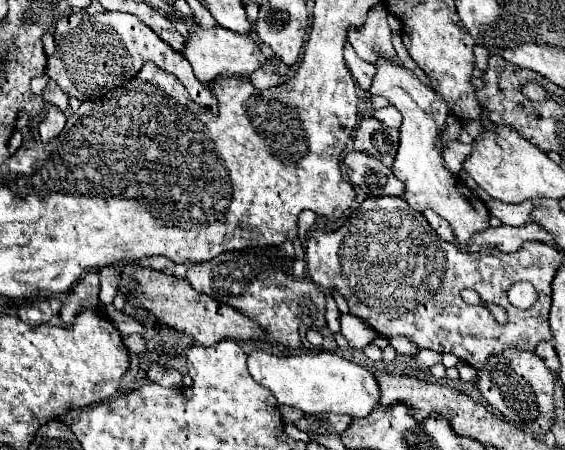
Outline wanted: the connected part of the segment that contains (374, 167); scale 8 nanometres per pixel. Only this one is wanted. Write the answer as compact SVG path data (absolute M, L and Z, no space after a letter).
M350 152L344 158L348 178L366 196L398 196L406 192L404 184L392 174L388 166L362 152Z

